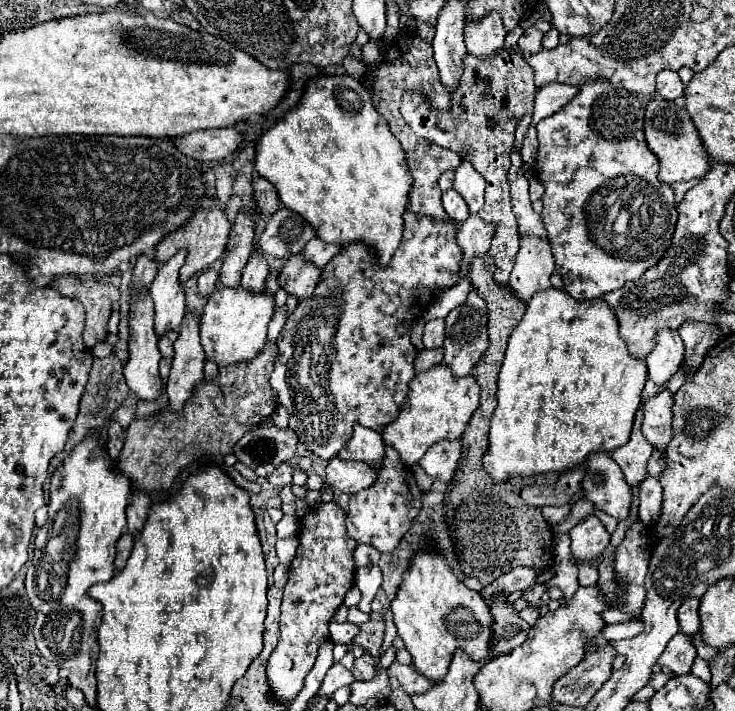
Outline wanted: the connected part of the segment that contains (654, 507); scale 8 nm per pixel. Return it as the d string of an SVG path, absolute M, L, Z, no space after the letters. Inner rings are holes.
M646 478L640 486L640 520L648 526L658 520L662 504L662 488L656 478Z

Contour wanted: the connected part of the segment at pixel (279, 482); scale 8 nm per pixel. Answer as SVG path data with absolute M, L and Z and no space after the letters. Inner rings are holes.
M280 464L266 480L274 486L274 488L282 488L282 486L286 486L286 484L290 484L292 482L292 466L290 464Z

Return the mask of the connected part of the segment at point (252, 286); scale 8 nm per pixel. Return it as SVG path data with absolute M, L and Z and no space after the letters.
M250 256L244 272L242 272L242 288L248 292L264 292L266 280L270 276L270 268L266 264L264 256Z

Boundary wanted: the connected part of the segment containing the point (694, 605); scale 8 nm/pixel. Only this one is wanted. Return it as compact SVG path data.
M690 596L678 608L678 622L680 622L680 630L682 632L686 632L686 634L696 634L698 632L698 628L700 628L698 606L700 606L700 600Z

